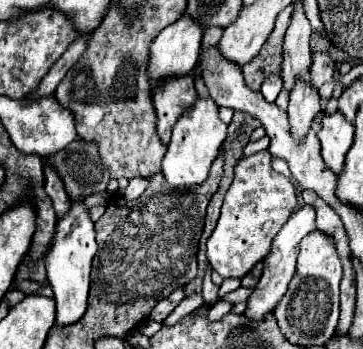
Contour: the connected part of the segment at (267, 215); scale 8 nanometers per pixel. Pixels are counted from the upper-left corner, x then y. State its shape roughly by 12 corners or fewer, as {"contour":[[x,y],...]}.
{"contour":[[268,150],[238,160],[208,262],[242,278],[296,206]]}

